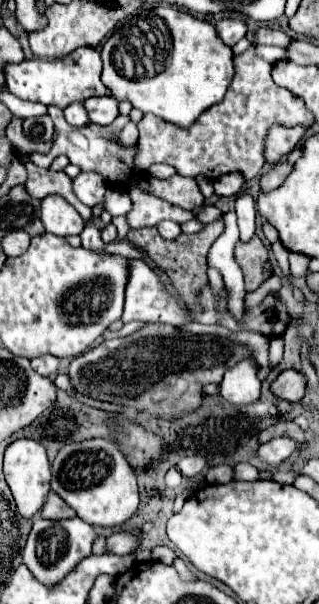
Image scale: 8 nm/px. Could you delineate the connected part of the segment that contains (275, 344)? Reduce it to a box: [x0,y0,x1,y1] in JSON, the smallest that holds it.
[269,339,283,367]

